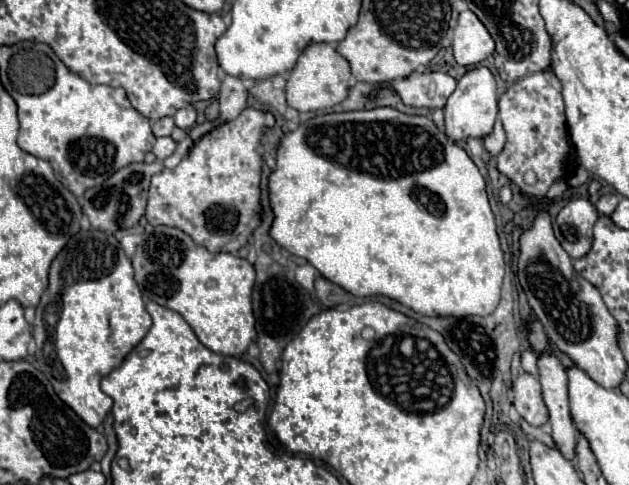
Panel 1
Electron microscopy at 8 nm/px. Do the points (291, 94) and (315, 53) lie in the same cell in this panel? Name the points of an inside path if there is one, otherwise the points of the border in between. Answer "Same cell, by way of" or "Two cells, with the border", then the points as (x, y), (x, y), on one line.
Same cell, by way of (298, 86)

